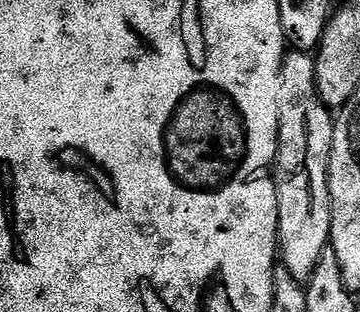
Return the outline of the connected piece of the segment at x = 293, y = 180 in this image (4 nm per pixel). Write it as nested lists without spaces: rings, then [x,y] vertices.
[[[301,50],[284,53],[281,64],[281,88],[277,88],[277,116],[279,117],[279,150],[275,154],[273,163],[279,221],[277,258],[293,275],[293,280],[305,284],[313,276],[313,268],[317,268],[317,262],[329,248],[331,240],[331,197],[327,173],[335,131],[332,111],[323,103],[319,95],[315,79],[315,59],[310,53]]]

